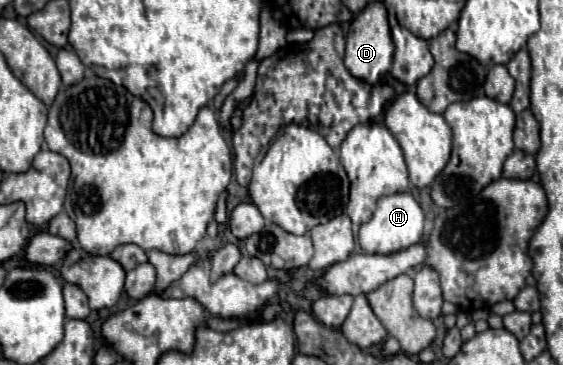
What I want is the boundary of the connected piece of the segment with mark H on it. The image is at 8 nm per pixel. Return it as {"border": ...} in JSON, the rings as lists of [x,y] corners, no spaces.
{"border":[[[398,193],[398,195],[388,195],[378,201],[378,207],[374,211],[374,217],[364,223],[358,231],[358,243],[364,253],[372,255],[392,255],[398,251],[404,251],[422,239],[422,229],[424,229],[424,213],[416,199],[410,193]]]}

